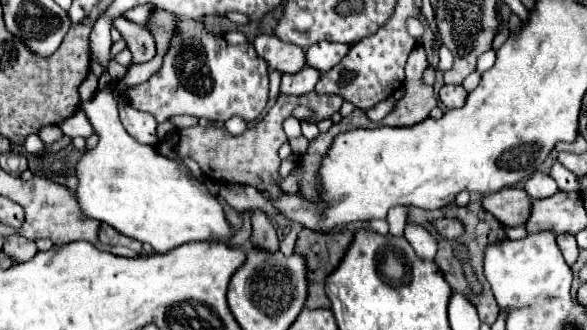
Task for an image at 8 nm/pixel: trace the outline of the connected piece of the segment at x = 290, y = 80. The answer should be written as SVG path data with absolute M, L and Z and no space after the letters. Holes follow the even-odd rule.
M304 66L296 74L284 74L282 88L280 88L282 94L278 96L276 104L270 108L270 112L260 122L256 122L252 128L248 128L242 136L232 136L226 132L226 128L192 126L192 128L176 130L170 136L170 140L160 142L156 148L160 154L164 154L168 158L176 158L176 160L192 158L194 162L198 162L198 166L202 168L206 178L212 178L220 184L226 184L226 182L228 184L248 184L258 190L266 190L276 198L280 194L280 188L274 184L274 178L278 178L278 166L280 166L278 148L284 142L282 122L288 116L292 116L292 110L298 104L314 110L314 118L310 122L320 122L322 118L330 118L334 112L338 112L338 108L344 102L340 96L322 96L316 92L310 92L310 90L314 90L318 78L320 78L320 72L310 66ZM286 94L294 94L294 96L286 96Z

